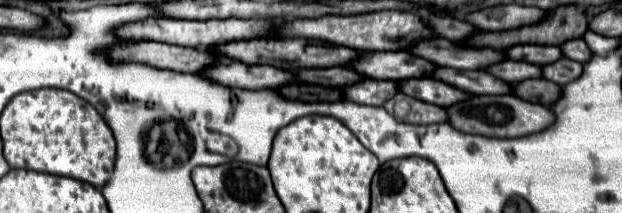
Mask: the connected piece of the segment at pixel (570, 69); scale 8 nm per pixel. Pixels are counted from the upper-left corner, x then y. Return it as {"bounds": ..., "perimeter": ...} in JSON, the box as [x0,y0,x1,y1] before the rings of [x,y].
{"bounds":[544,58,582,86],"perimeter":[[[562,58],[556,64],[548,64],[544,66],[544,78],[564,86],[572,80],[576,80],[582,74],[582,64],[580,62],[572,62],[570,58]]]}

